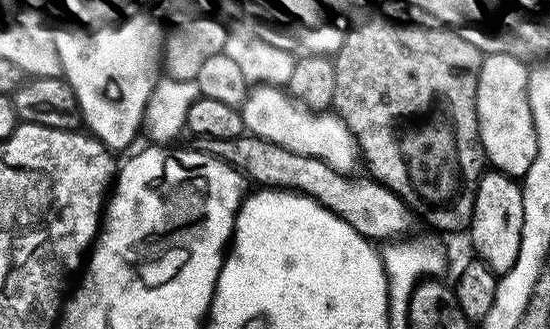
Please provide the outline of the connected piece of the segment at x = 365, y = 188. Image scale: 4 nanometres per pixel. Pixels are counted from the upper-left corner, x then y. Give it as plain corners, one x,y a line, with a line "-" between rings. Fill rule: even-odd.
245,135
232,140
210,139
208,136
195,138
192,147
201,153
222,158
240,172
245,173
261,186
284,188
305,193
332,213
338,214
344,222
350,223
360,234
372,241
388,241
403,236
414,222
414,214
396,193
370,177
359,182
334,171
324,160
302,156
288,148
278,147
260,137

